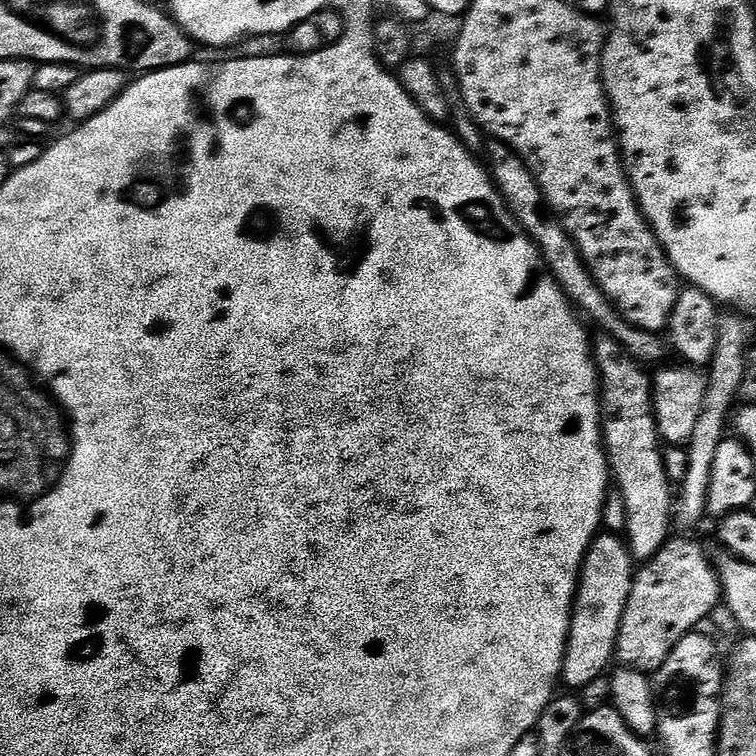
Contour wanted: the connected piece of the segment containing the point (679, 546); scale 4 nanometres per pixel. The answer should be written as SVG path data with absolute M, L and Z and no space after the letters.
M669 539L668 543L654 554L652 559L641 563L632 577L632 589L629 601L622 614L620 634L616 639L615 659L625 668L637 668L642 673L654 674L666 662L666 658L682 642L689 632L695 632L700 623L715 610L721 607L722 589L717 569L708 561L708 556L692 540Z

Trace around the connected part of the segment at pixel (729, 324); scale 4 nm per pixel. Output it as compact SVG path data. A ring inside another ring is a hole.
M728 310L721 315L718 322L718 346L714 350L714 358L706 372L702 414L698 414L694 434L686 445L684 479L679 481L678 495L674 500L674 524L677 529L694 527L700 519L705 519L708 511L708 487L714 466L714 454L726 438L724 427L727 424L729 427L730 413L733 411L732 403L737 403L740 383L744 377L744 370L748 367L749 353L744 352L744 347L748 344L748 332L744 329L744 320L740 316L743 315Z

